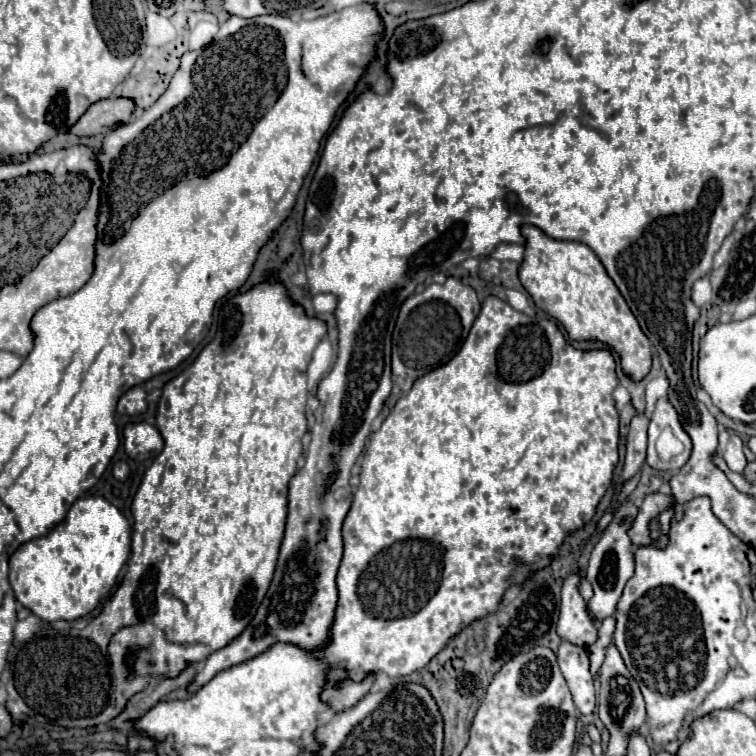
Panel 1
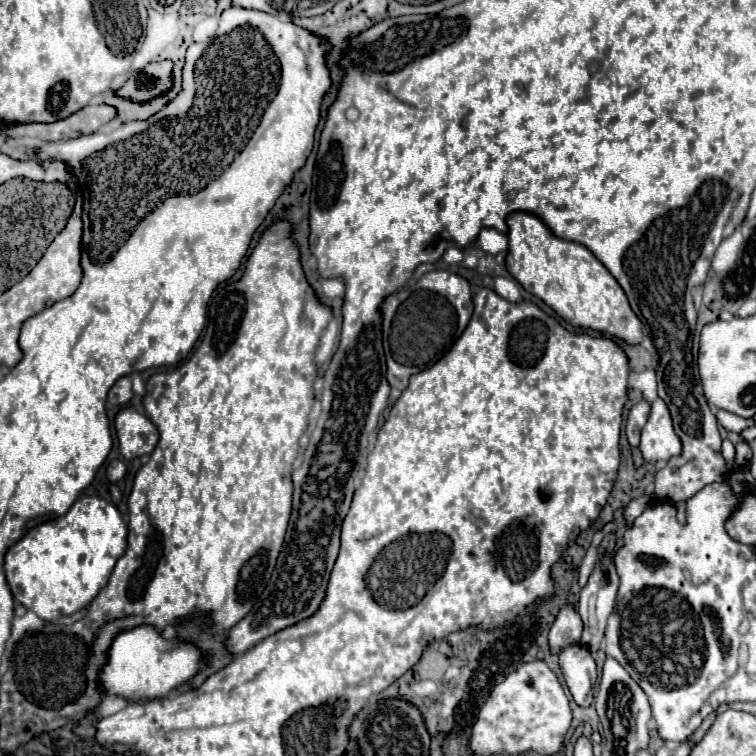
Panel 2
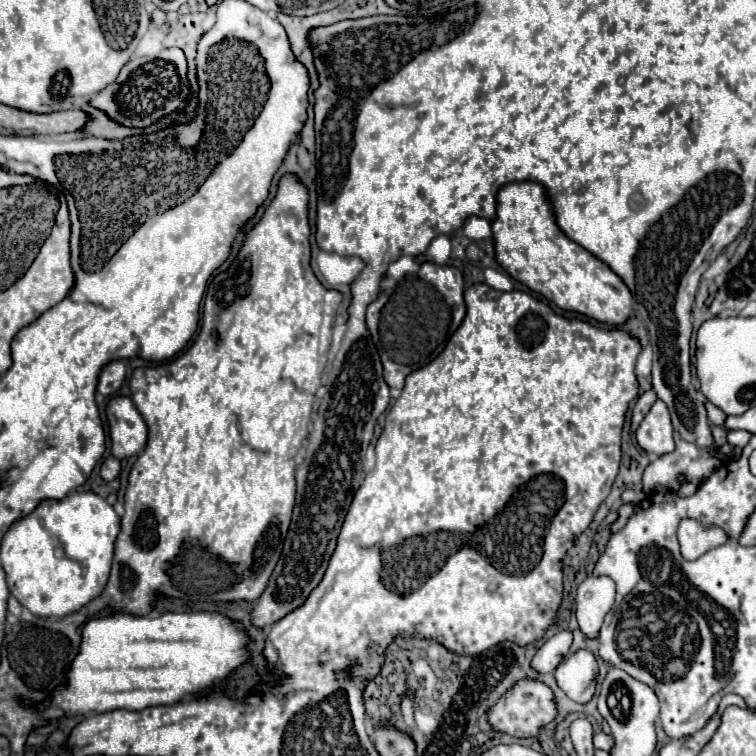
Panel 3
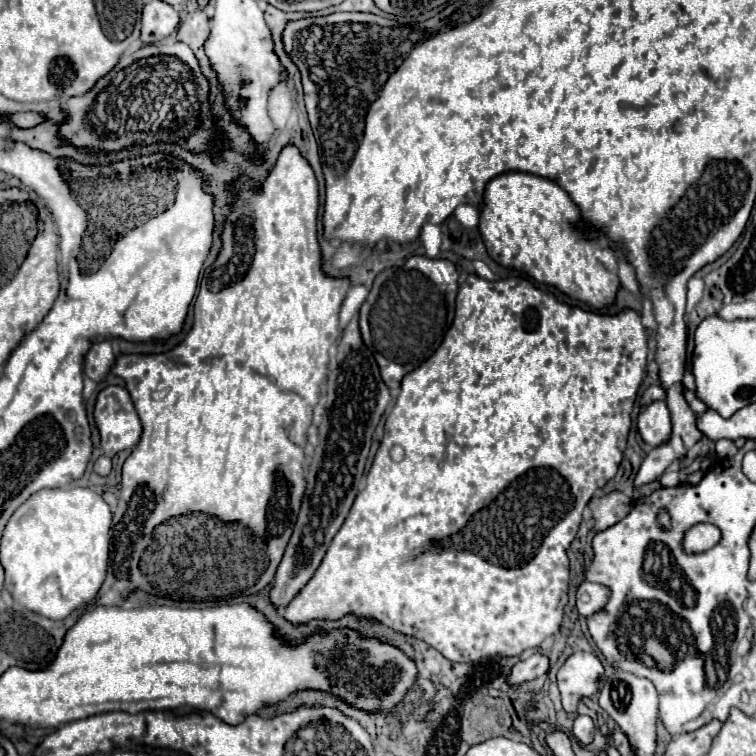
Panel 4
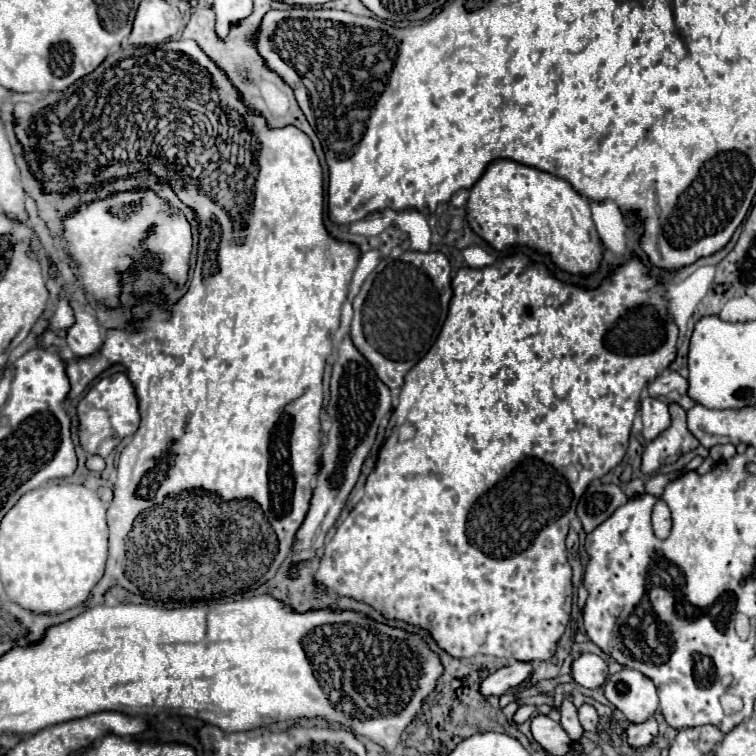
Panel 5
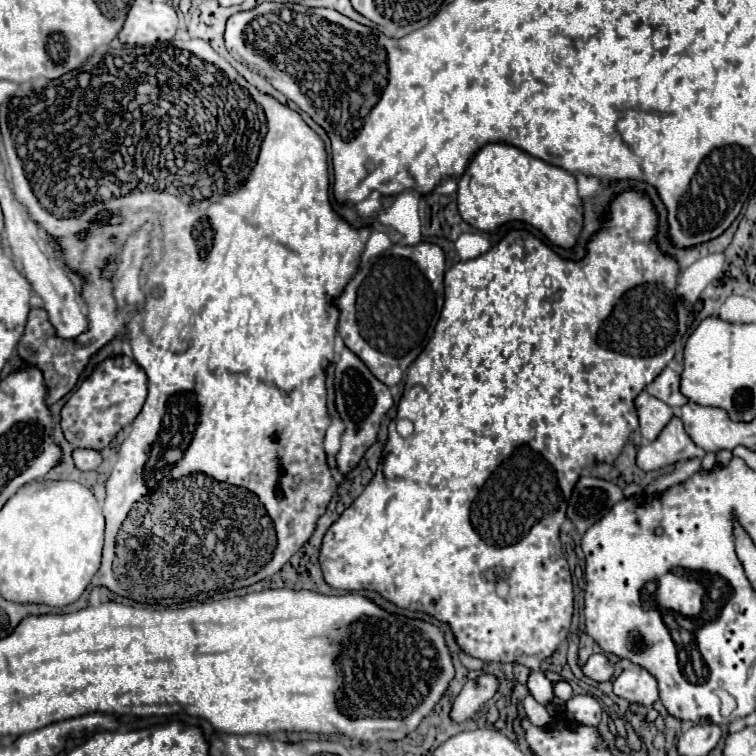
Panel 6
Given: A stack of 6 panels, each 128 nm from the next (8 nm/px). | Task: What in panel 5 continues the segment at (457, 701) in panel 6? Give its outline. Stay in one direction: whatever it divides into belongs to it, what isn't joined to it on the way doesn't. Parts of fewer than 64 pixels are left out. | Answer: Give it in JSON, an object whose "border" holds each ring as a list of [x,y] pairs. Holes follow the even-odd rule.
{"border":[[[512,660],[508,666],[496,670],[494,674],[486,676],[482,682],[480,682],[480,694],[482,696],[502,696],[504,692],[516,688],[520,682],[524,682],[528,676],[530,676],[530,662],[518,662],[518,660]]]}

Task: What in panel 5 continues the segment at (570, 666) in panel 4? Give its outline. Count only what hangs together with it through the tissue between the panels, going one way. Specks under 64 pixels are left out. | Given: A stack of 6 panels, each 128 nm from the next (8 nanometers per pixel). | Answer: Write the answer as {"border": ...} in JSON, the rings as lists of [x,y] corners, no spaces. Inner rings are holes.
{"border":[[[582,654],[572,664],[572,676],[584,688],[598,688],[608,678],[608,666],[596,654]],[[564,700],[562,706],[560,706],[560,726],[566,730],[566,734],[572,738],[572,740],[578,740],[582,738],[584,730],[578,722],[578,712],[576,712],[576,706],[570,702],[570,700]]]}

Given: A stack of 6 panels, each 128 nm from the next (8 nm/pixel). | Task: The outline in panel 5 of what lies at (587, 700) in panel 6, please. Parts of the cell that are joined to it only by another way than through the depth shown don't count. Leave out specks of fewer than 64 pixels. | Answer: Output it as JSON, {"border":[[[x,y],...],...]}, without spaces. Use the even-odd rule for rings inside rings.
{"border":[[[582,704],[578,708],[578,718],[580,718],[580,724],[586,732],[594,732],[596,726],[598,726],[598,712],[594,706],[590,704]]]}

